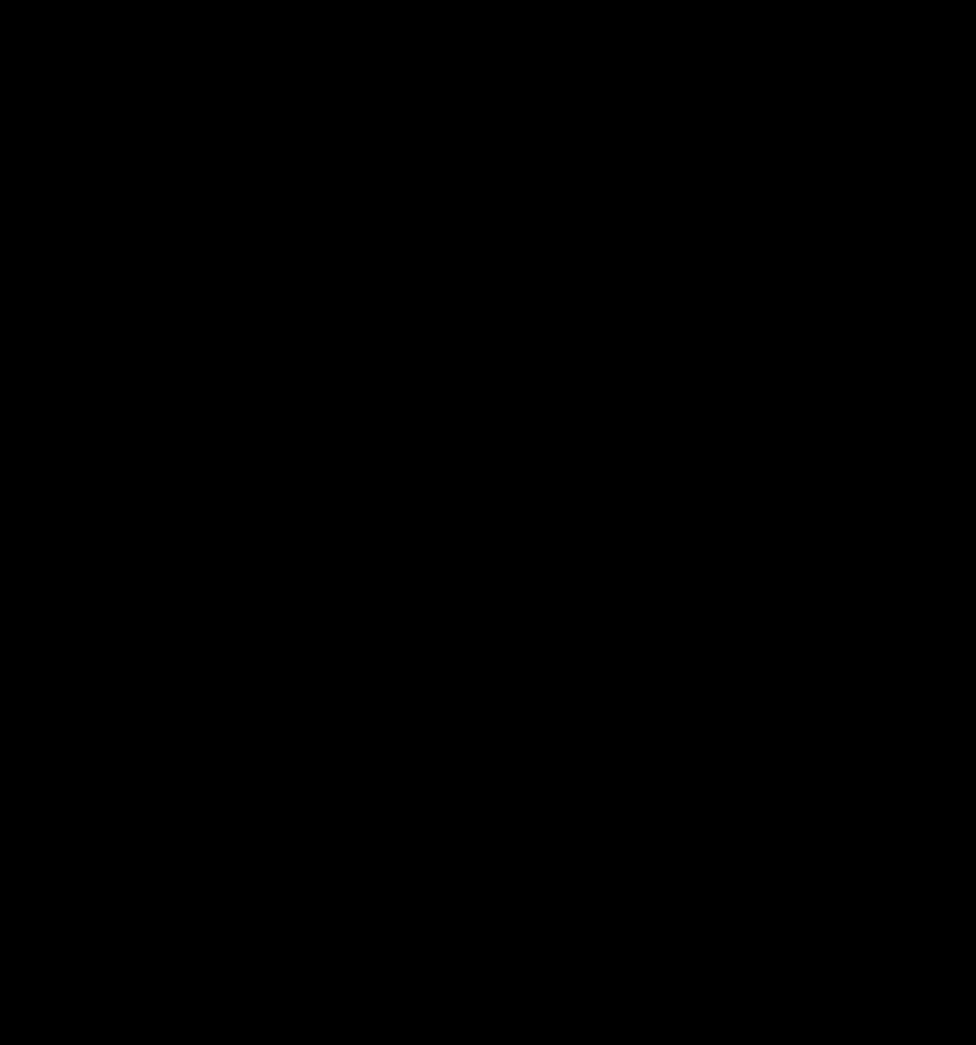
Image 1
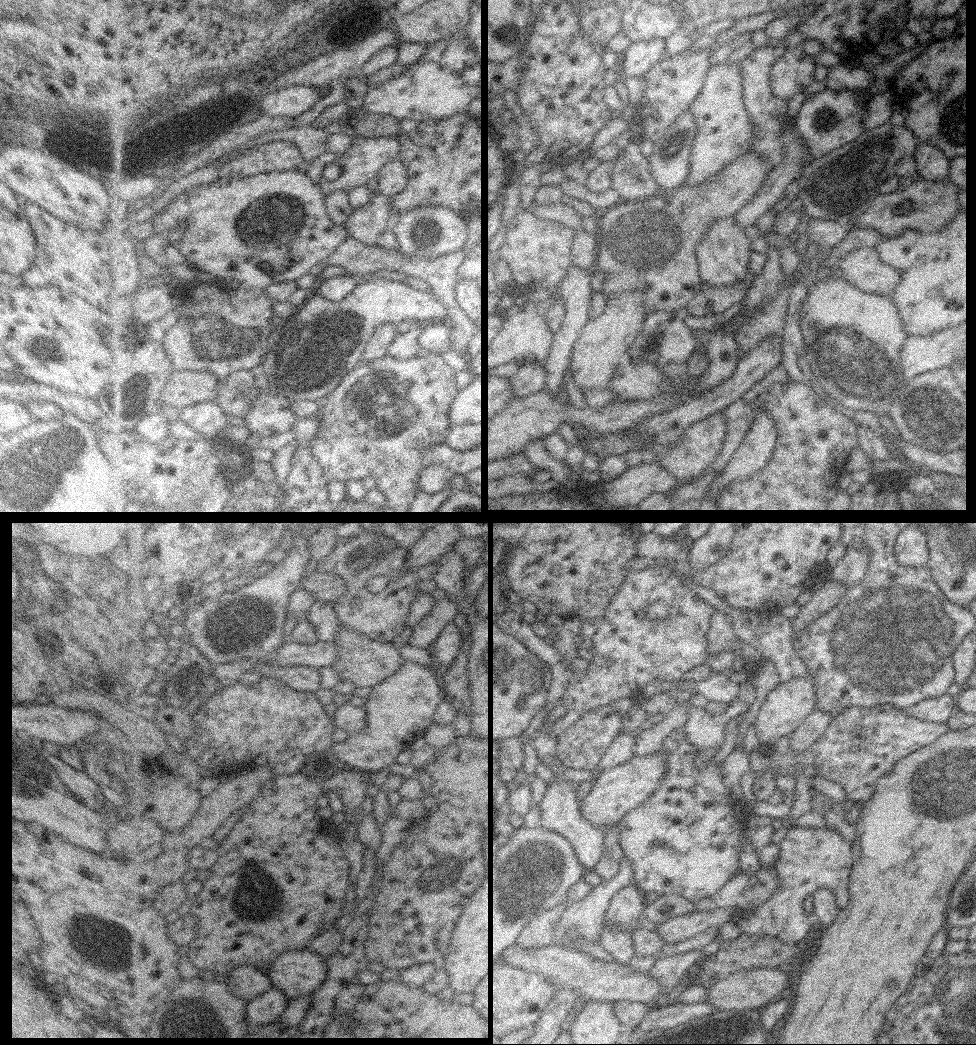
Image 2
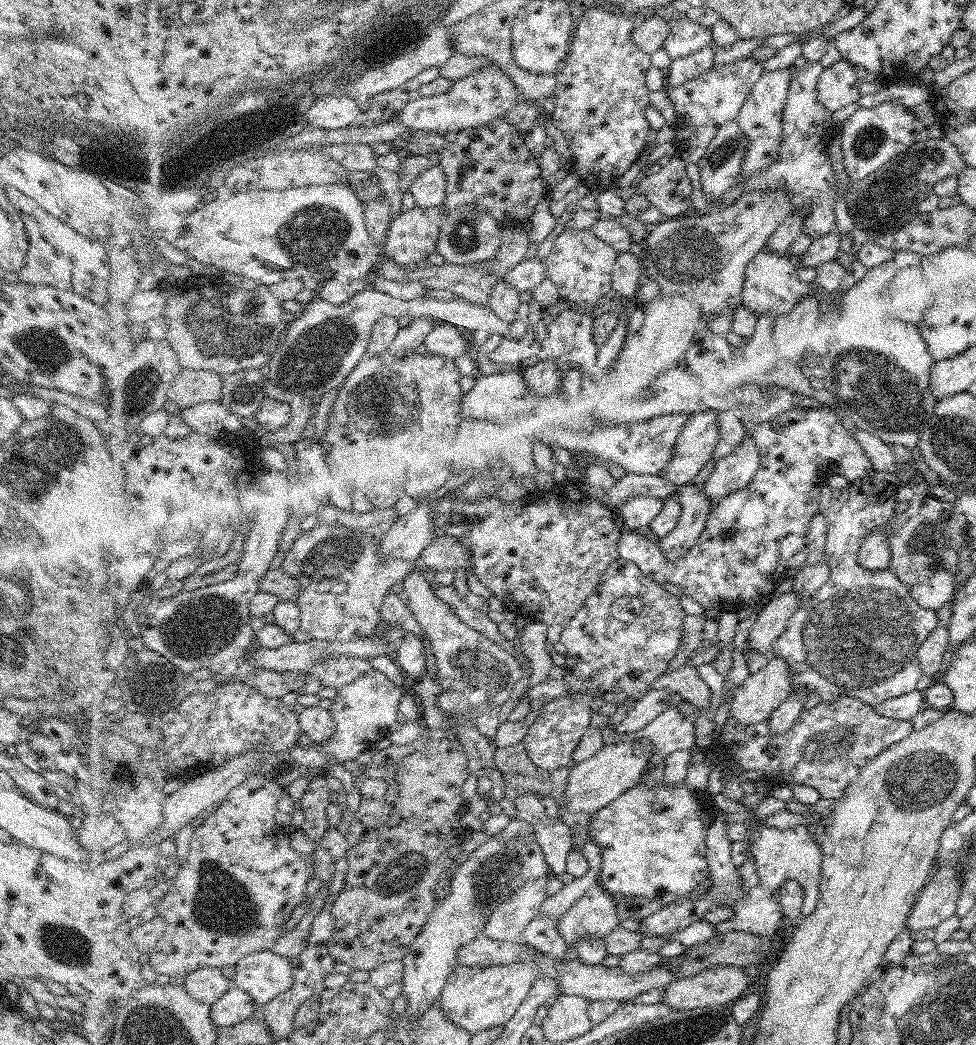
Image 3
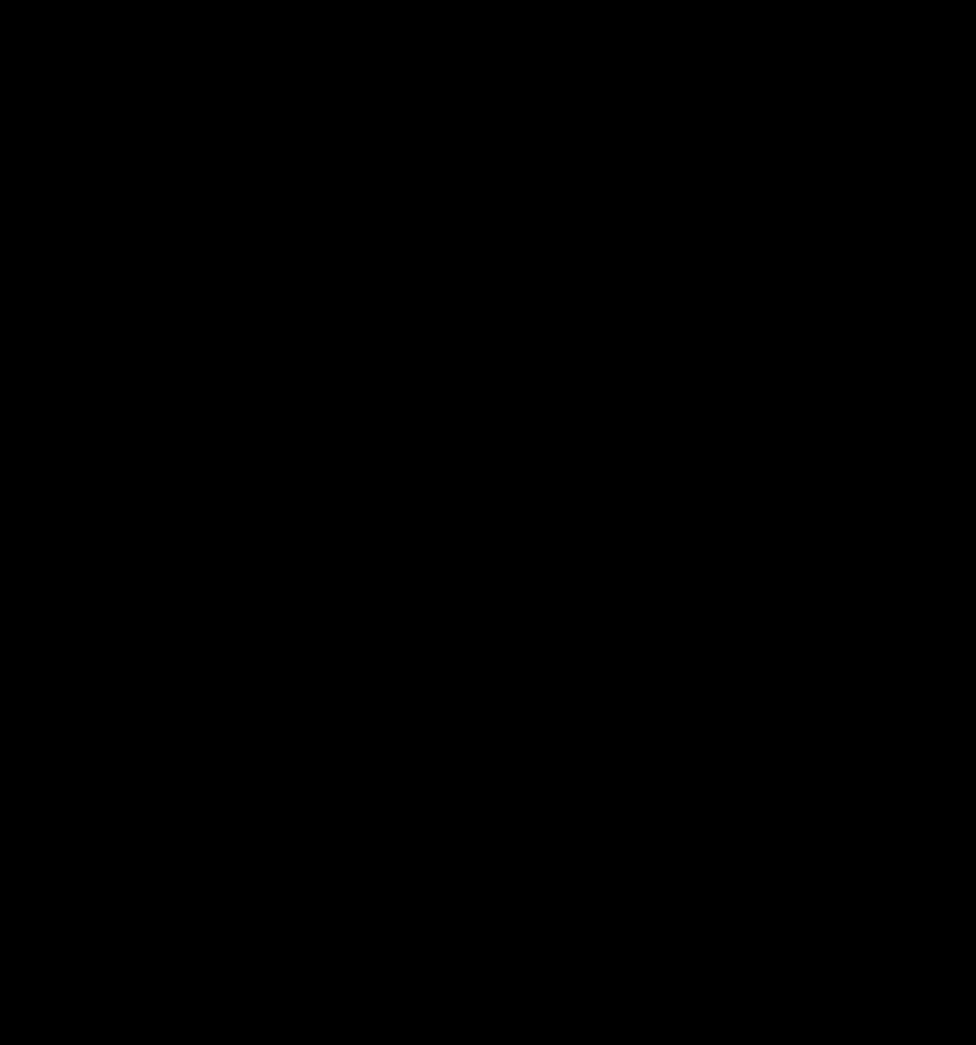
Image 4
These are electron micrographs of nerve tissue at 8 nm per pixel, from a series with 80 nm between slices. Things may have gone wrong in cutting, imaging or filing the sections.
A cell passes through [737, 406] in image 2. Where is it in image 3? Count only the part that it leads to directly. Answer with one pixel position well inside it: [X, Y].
[731, 431]

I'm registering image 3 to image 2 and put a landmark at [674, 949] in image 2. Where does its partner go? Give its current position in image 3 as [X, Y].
[640, 947]

